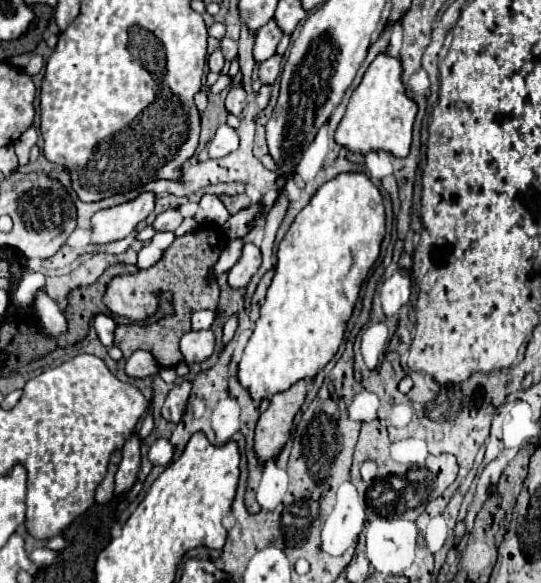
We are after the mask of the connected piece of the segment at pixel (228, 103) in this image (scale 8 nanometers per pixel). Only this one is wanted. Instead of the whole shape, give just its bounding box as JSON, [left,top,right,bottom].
[225,87,247,117]

